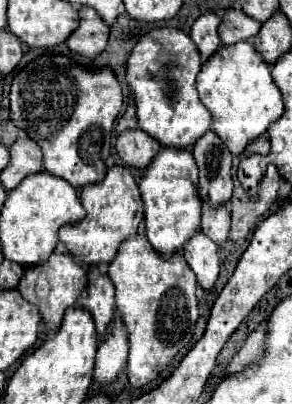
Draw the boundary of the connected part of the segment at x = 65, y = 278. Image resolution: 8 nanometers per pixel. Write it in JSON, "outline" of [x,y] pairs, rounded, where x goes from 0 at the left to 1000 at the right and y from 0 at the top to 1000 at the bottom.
{"outline":[[[182,624],[154,653],[92,658],[58,713],[65,713],[65,723],[79,723],[79,733],[99,748],[113,748],[134,762],[134,772],[147,782],[147,797],[175,817],[195,817],[202,797],[216,792],[216,772],[264,748],[264,733],[277,728],[291,703],[298,703],[298,683],[291,683],[284,658],[257,653],[236,624],[223,624],[223,629]]]}

